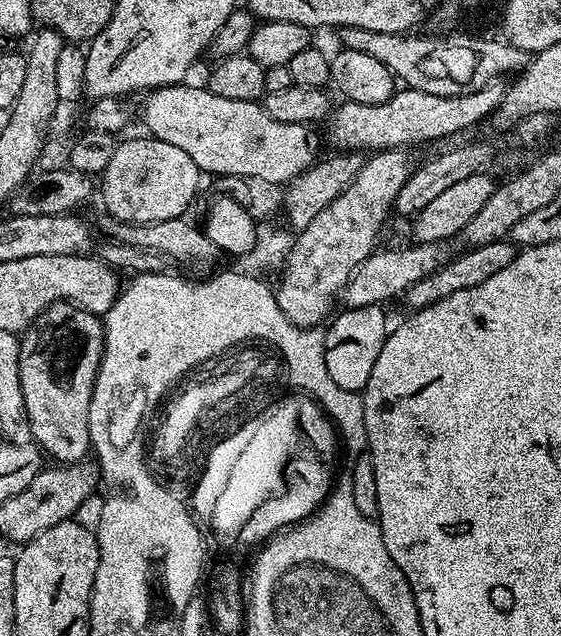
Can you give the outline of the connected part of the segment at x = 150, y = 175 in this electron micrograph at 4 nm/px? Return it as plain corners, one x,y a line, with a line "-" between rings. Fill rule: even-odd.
150,135
142,136
131,137
128,141
120,140
113,151
113,159
109,159
109,167
105,167
101,175
101,193
103,189
106,216
130,225
161,223
165,219
183,217
199,189
201,170
197,163
193,163
193,159
189,159
189,155
185,155
185,151
181,151
181,147
173,147
173,143
165,143

